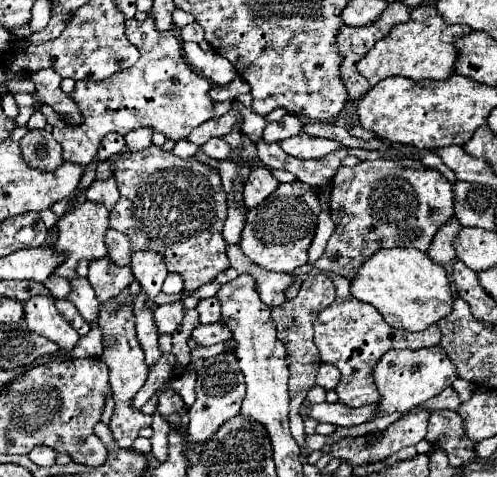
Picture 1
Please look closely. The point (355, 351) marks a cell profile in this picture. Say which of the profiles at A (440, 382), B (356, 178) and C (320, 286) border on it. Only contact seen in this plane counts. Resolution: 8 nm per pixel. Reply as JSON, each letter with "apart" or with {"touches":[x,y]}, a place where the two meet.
{"A":{"touches":[382,355]},"B":{"touches":[341,275]},"C":{"touches":[318,315]}}

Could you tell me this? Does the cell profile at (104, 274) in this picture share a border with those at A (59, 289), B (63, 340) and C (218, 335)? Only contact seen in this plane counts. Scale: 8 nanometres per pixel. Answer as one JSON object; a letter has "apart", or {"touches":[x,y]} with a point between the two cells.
{"A":"apart","B":"apart","C":"apart"}

